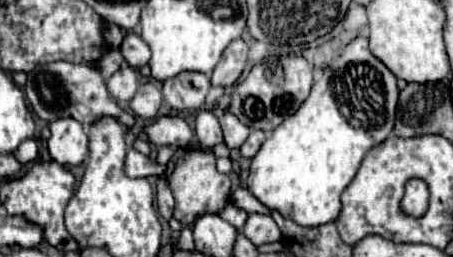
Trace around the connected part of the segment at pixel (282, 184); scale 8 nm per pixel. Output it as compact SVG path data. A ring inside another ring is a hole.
M357 36L355 40L351 40L345 46L343 54L333 62L333 66L335 68L327 68L323 78L313 84L311 94L303 102L303 106L291 118L287 118L287 122L279 124L265 140L265 144L251 160L247 180L249 190L261 204L269 206L271 210L279 210L283 218L289 218L307 228L335 222L339 218L341 192L357 174L367 150L385 140L393 132L395 122L395 106L399 96L397 78L379 58L369 52L367 36Z

